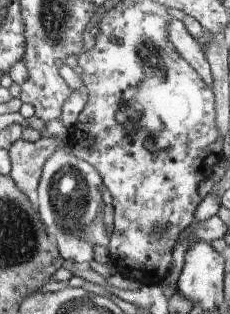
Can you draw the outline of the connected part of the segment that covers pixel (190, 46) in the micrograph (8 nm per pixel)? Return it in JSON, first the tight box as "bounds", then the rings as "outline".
{"bounds":[170,19,213,89],"outline":[[[172,19],[170,24],[170,41],[174,49],[182,55],[183,60],[190,63],[201,75],[203,82],[213,89],[213,77],[204,50],[183,25],[182,21]]]}

